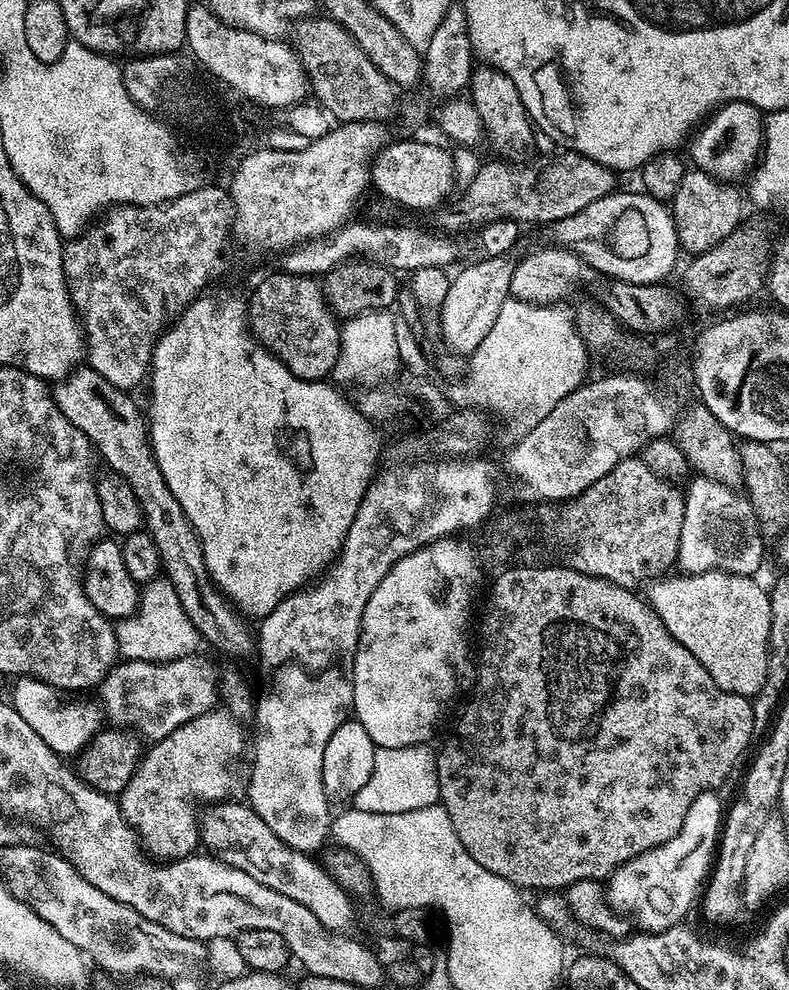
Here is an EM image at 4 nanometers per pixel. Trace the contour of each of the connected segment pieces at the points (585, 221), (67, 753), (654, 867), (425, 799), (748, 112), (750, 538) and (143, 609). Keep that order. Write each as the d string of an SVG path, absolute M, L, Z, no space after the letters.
M643 190L635 191L614 191L598 202L590 202L586 210L560 220L554 225L556 240L601 277L631 284L659 284L667 281L676 259L682 256L680 239L669 205Z
M32 676L15 677L11 684L10 703L14 710L22 714L23 720L34 729L38 738L42 738L42 742L46 742L46 746L50 746L50 750L62 757L71 758L84 752L105 727L106 713L95 699L83 700L83 695L69 694L62 688L55 688Z
M715 791L703 792L694 798L694 806L690 806L686 814L686 822L682 822L682 830L657 848L646 850L638 854L630 862L626 862L620 869L613 872L606 881L608 901L621 914L627 914L639 927L646 932L661 932L667 928L673 928L681 923L684 915L697 903L702 889L706 883L706 877L713 867L714 857L717 855L718 837L722 827L722 808Z
M428 744L377 748L374 754L374 774L370 782L358 790L351 807L374 814L406 814L406 810L422 810L440 798L436 752Z
M729 100L721 105L719 105L719 107L717 107L715 109L715 111L713 111L711 113L711 115L709 115L707 117L707 119L705 119L703 121L703 123L701 123L699 125L700 128L700 133L697 134L696 137L694 137L695 135L693 135L691 137L692 140L692 145L689 146L688 148L688 152L687 155L690 157L691 160L691 156L692 155L692 160L695 165L695 167L697 169L700 169L703 172L708 172L710 175L715 176L717 179L725 181L725 182L732 182L735 181L737 178L735 176L740 176L745 173L747 173L749 171L749 168L757 161L757 158L759 157L761 151L762 151L762 145L764 143L764 122L765 122L765 117L762 115L761 109L755 108L752 104L747 104L746 102L742 102L741 100Z
M693 475L687 481L684 492L684 513L682 514L682 534L680 535L680 554L678 564L685 573L729 572L755 577L756 571L764 564L764 543L766 537L760 521L754 514L754 506L743 491L732 489L731 483L716 480L712 476Z
M167 582L143 585L136 615L119 621L115 629L116 646L124 660L177 660L193 655L202 644L194 622L186 618L186 610L182 610L182 602L178 602L178 594L174 594L174 586Z

